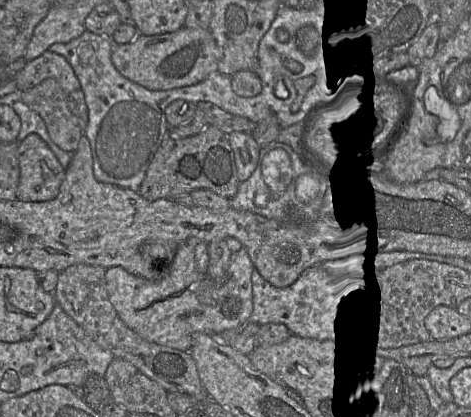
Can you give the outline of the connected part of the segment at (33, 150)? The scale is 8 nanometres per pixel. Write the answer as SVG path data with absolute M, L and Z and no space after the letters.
M28 134L18 143L20 178L17 199L49 201L59 194L65 168L37 134Z

